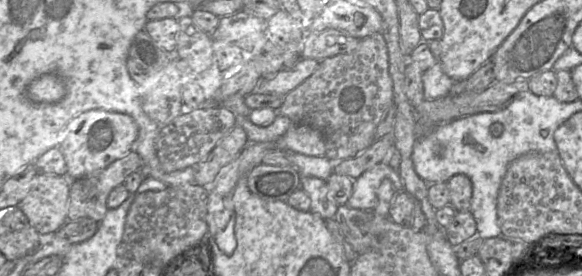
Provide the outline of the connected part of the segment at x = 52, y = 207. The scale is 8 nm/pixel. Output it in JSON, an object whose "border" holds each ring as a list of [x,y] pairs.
{"border":[[[39,172],[17,206],[39,234],[55,233],[68,220],[69,189],[66,175]]]}

